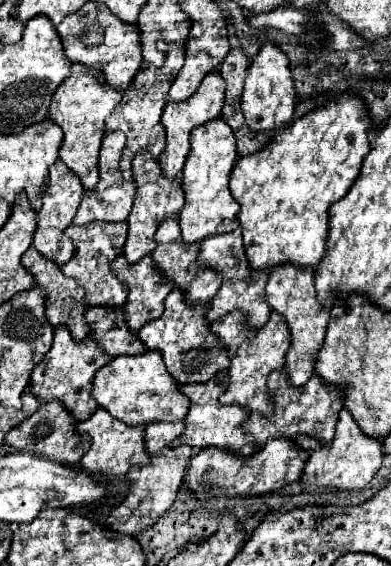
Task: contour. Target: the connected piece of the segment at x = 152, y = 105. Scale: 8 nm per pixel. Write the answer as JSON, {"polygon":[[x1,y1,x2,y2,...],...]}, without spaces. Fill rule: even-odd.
{"polygon":[[168,47,168,55,164,61,164,67,144,67,130,87,122,91,122,101,116,105,112,115,106,119,106,131,120,129,126,135,126,147,120,159,120,169,124,173,124,179,132,179,132,159,140,149,148,149,158,157,164,151,166,135,164,125,160,123,160,115,164,111,164,105,168,103,168,87,172,85,172,79,178,75,178,71,184,65,184,47]]}

